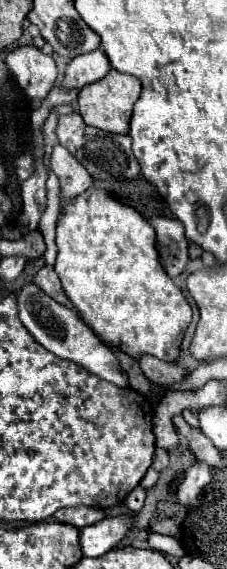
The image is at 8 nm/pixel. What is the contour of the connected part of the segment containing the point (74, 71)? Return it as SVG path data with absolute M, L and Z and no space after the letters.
M101 49L79 55L67 63L63 81L59 81L57 87L67 89L67 91L81 91L85 85L91 85L103 79L109 73L109 69L111 69L109 59Z

